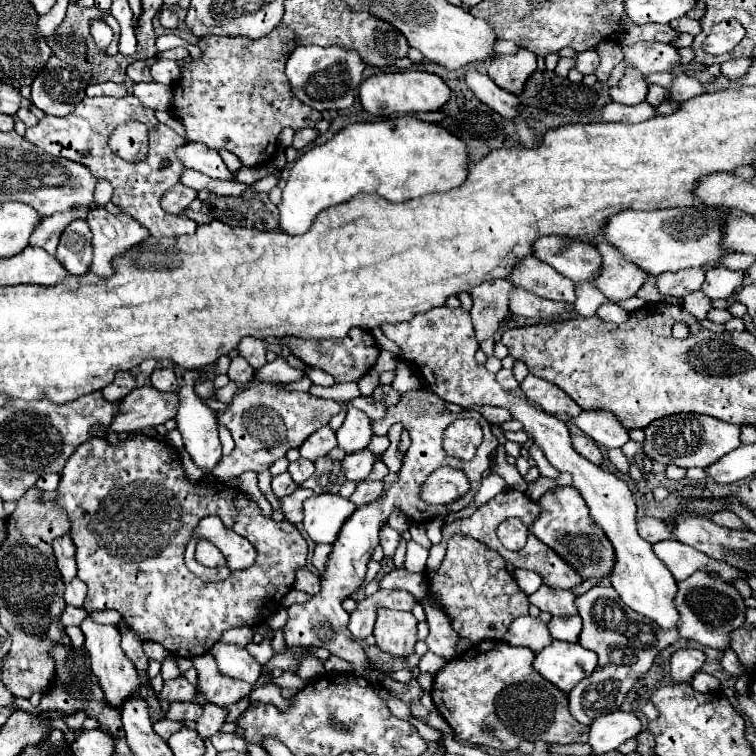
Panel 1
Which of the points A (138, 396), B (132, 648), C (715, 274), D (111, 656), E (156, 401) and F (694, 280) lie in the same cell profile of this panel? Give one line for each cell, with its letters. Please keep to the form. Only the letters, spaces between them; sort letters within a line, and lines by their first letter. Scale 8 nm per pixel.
A E
B
C
D
F

